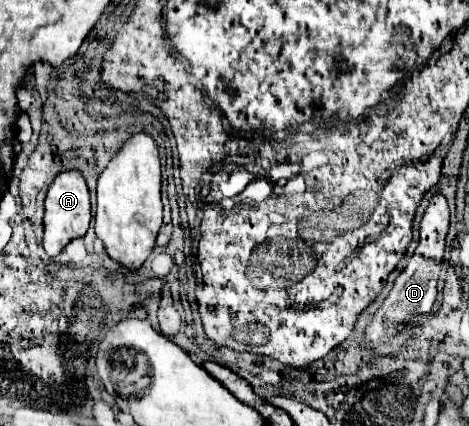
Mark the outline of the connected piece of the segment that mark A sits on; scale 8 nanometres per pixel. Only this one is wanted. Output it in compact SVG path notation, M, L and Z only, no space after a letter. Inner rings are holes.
M77 169L61 171L53 179L53 183L47 191L47 199L45 199L43 247L45 247L47 255L55 257L71 239L83 237L89 229L89 221L91 221L91 203L89 203L89 187L87 187L83 173Z

